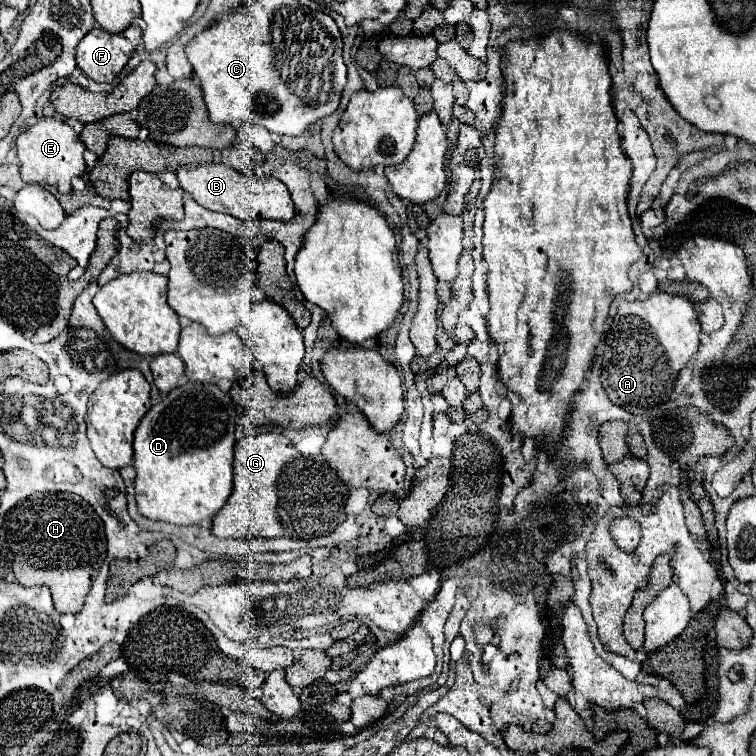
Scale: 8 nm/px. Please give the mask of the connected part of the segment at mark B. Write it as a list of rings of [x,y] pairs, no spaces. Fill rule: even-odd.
[[[207,162],[207,164],[191,164],[183,166],[177,170],[179,184],[185,192],[193,196],[197,204],[201,204],[207,210],[215,212],[225,212],[241,220],[261,220],[261,218],[271,218],[271,220],[291,220],[293,218],[293,202],[289,198],[287,186],[273,178],[255,178],[241,174],[225,164],[217,162]]]

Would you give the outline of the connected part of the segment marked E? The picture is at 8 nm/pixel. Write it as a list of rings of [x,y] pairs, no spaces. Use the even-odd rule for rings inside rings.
[[[41,118],[35,126],[27,128],[17,136],[17,156],[21,162],[21,178],[31,184],[43,184],[53,186],[61,194],[71,192],[71,178],[81,176],[85,172],[85,160],[83,160],[85,144],[79,140],[79,134],[73,132],[73,128],[55,118]]]

